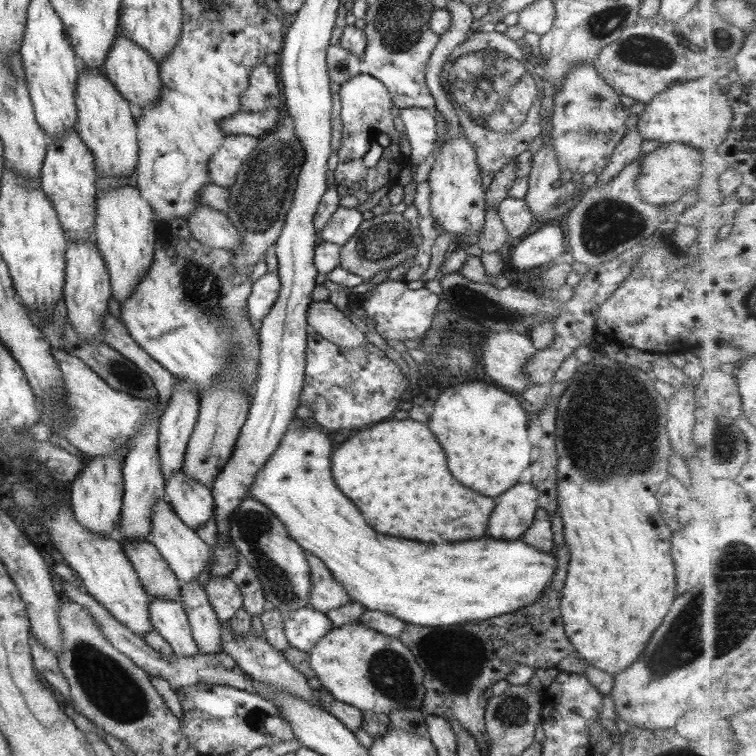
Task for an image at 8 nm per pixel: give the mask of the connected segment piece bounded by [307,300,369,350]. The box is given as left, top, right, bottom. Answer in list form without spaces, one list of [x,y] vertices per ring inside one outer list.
[[[329,300],[313,301],[307,314],[307,325],[309,334],[319,334],[348,350],[369,343],[366,335]]]

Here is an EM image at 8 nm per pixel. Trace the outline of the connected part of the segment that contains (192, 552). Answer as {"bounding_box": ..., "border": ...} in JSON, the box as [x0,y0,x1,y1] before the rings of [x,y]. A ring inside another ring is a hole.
{"bounding_box":[147,500,211,586],"border":[[[165,500],[157,502],[153,506],[153,512],[151,513],[153,514],[151,516],[152,530],[147,537],[147,541],[158,549],[158,552],[169,564],[181,586],[194,582],[199,577],[198,575],[208,568],[211,546],[207,545],[194,529],[185,525],[176,516],[170,503]]]}

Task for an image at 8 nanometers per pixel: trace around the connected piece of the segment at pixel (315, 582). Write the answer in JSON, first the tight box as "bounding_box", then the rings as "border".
{"bounding_box":[307,553,350,614],"border":[[[307,553],[310,565],[311,590],[308,605],[317,612],[327,614],[350,604],[346,590],[332,576],[328,567],[312,553]]]}

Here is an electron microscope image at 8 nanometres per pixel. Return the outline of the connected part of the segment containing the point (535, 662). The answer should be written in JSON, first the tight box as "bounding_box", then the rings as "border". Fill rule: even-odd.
{"bounding_box":[399,547,574,750],"border":[[[558,547],[556,558],[560,564],[558,574],[554,574],[542,600],[528,608],[492,618],[476,626],[474,622],[452,628],[432,628],[406,623],[399,636],[425,674],[423,685],[426,692],[420,711],[423,714],[440,716],[450,724],[452,719],[458,720],[464,731],[472,735],[483,750],[488,746],[485,712],[486,707],[490,706],[490,699],[493,697],[491,688],[496,682],[505,679],[517,666],[524,665],[532,669],[556,668],[560,660],[568,659],[570,654],[574,654],[564,626],[559,622],[560,598],[566,578],[566,566],[570,560],[568,548]],[[450,630],[456,630],[456,642],[450,642]]]}

